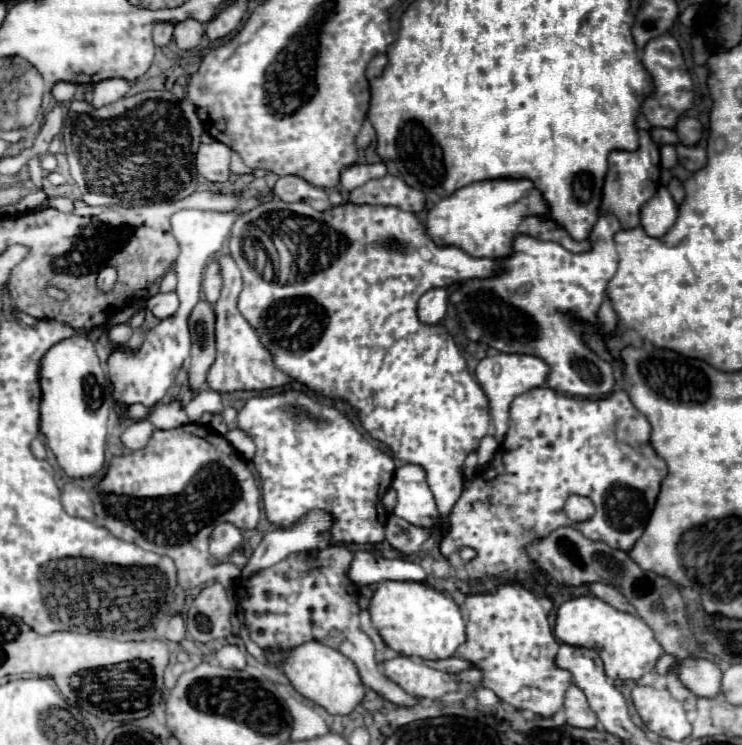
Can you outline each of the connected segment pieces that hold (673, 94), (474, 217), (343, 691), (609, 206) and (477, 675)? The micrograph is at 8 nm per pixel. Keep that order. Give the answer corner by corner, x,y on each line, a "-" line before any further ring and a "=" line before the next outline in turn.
669,34
649,40
649,44
645,46
645,54
643,54
643,66
651,72
651,76
655,80
655,94
645,100
643,116
655,128
675,130
679,116
683,116
693,106
693,80
687,72
687,66
683,62
681,48
679,48
677,40
=
485,180
485,182
475,182
465,188
459,188
451,196
439,200
429,212
427,212
427,222
425,222
425,232
429,232
429,238
437,246
457,246
463,252
467,252
473,258
503,258
509,256
513,238
517,234
529,234
541,240
555,240
563,244
571,252
583,252
589,248
589,242
575,242
569,238
569,234
555,226
553,220
549,220
549,208
545,200
541,198
541,192
529,182
529,180
=
311,640
297,648
291,648
289,656
285,656
285,664
281,664
281,670
301,696
323,706
329,714
351,714
365,696
365,686
361,684
353,662
335,648
321,644
319,640
=
641,146
635,152
611,152
609,154
609,172
605,176
605,186
603,186
603,202
601,208
615,214
621,222
623,230
631,230
639,226
639,210
641,206
651,200
657,192
657,184
653,182
653,160
651,152
=
471,668
471,670
465,670
465,672
461,672
459,676
455,676
457,680
461,680
461,682
469,682
469,684
473,684
475,688
477,686
481,686
481,680
483,680
483,672
481,670
477,670
477,668

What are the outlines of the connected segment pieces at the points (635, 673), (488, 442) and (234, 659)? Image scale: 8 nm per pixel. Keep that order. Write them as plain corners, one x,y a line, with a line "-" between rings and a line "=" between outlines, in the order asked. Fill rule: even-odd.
579,596
563,602
557,608
555,636
569,646
583,646
595,650
603,664
605,674
611,680
639,680
643,674
655,668
661,656
661,646
653,636
653,630
639,618
627,612
619,612
597,596
=
491,434
481,440
481,444
479,444
479,448
477,448
477,456
479,456
479,466
481,466
481,468
489,464
489,460
491,460
493,454
497,452
497,448
499,448
499,442
497,442
495,436
491,436
=
227,644
223,646
219,652
217,652
217,662
223,666
223,668
245,668
245,650
239,648
239,646
233,646
233,644

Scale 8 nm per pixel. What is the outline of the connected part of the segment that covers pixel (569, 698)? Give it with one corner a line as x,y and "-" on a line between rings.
575,684
565,694
565,714
567,714
569,726
575,726
575,728
597,726
597,714
589,708
585,694

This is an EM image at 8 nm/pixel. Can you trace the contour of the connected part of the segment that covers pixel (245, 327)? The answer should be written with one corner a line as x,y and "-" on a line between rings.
223,256
219,260
221,264
221,274
223,274
223,290
221,298
215,304
215,314
217,314
217,326
215,326
215,340
217,340
217,360
209,370
207,384
215,392
237,392
237,390
255,390
255,392
265,392
265,390
275,390
293,384
295,380
281,372
273,364
271,352
261,344
255,328
241,316
237,310
237,298
243,290
243,280
241,272
231,256

